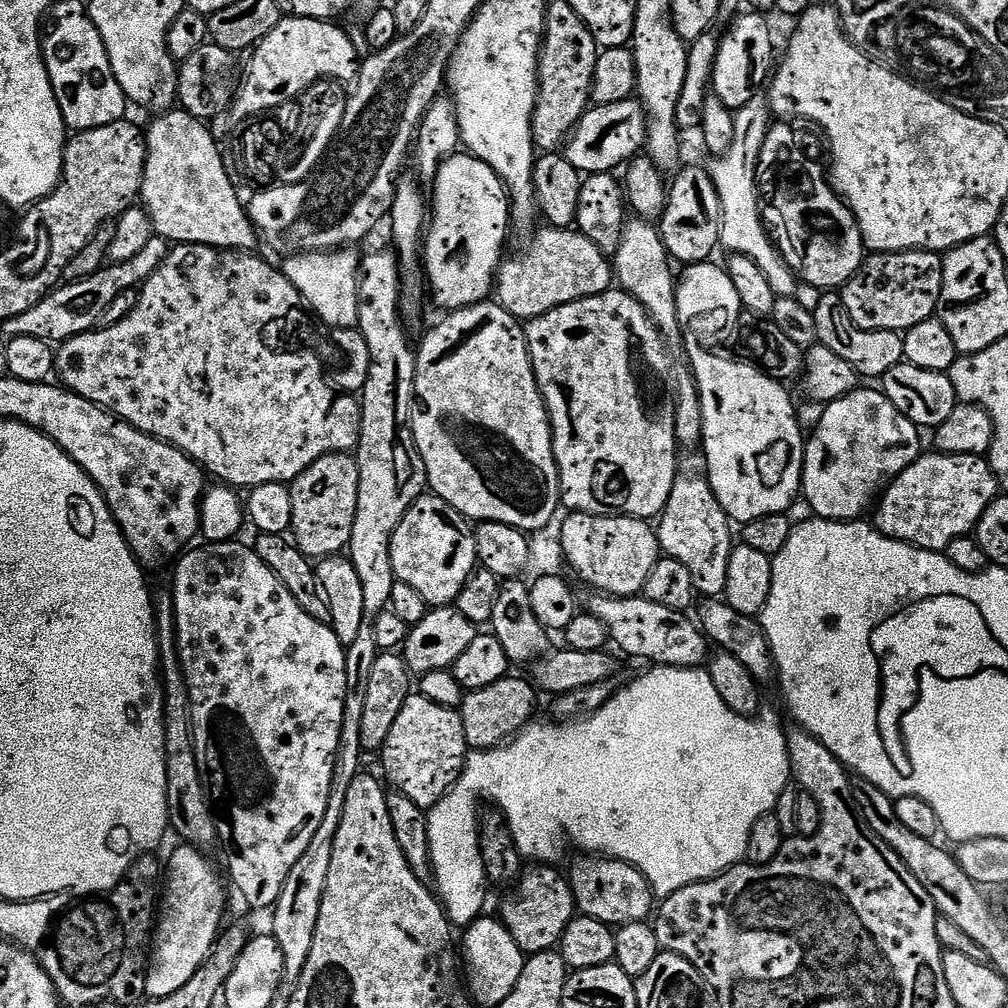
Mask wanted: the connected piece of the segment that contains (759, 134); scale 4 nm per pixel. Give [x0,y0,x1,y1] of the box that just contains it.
[710,98,794,294]

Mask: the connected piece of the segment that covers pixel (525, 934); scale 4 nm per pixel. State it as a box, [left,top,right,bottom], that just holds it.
[498,866,577,953]

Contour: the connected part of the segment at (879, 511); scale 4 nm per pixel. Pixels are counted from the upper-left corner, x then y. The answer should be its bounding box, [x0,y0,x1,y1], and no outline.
[874,454,998,553]

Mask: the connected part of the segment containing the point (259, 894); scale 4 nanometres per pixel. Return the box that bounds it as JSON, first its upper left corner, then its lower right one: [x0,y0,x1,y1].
[170,542,346,910]

